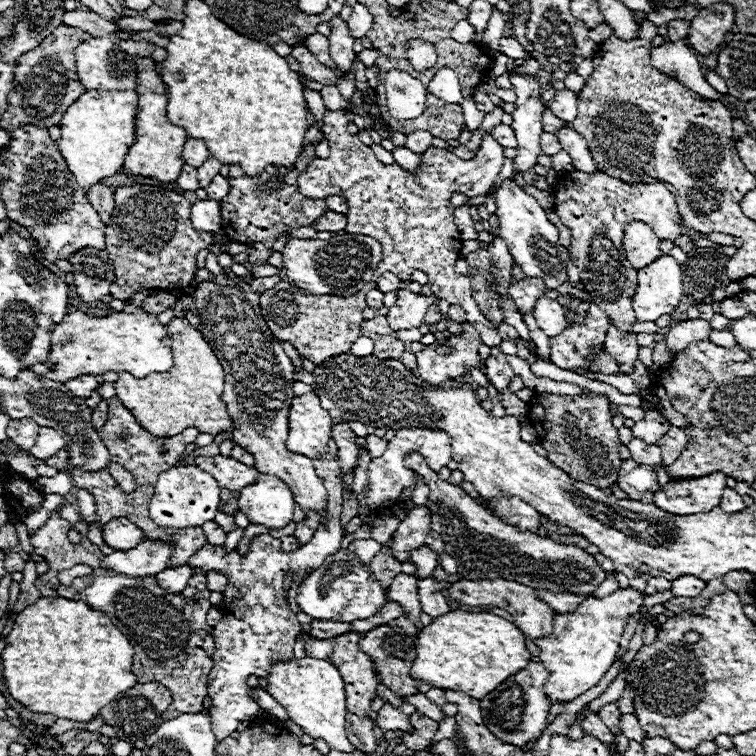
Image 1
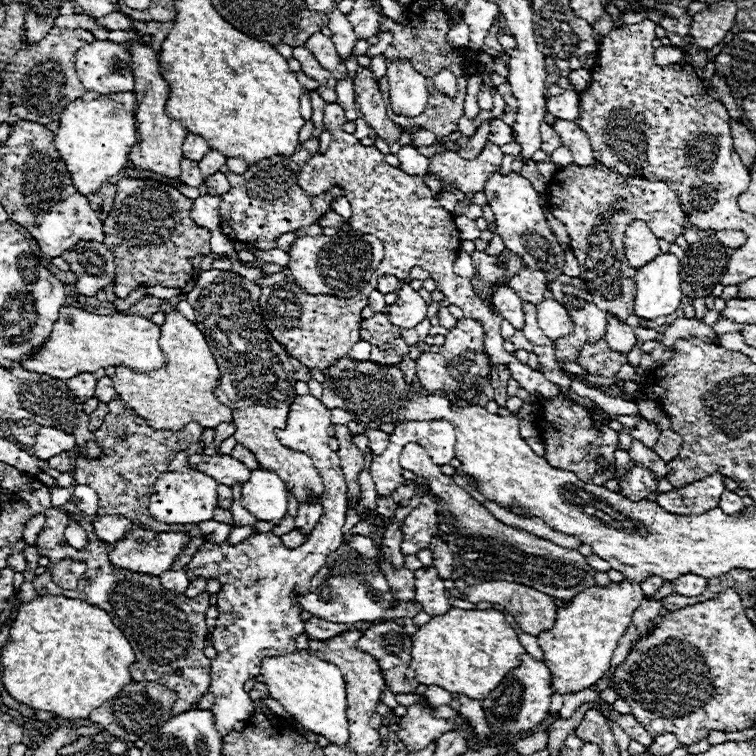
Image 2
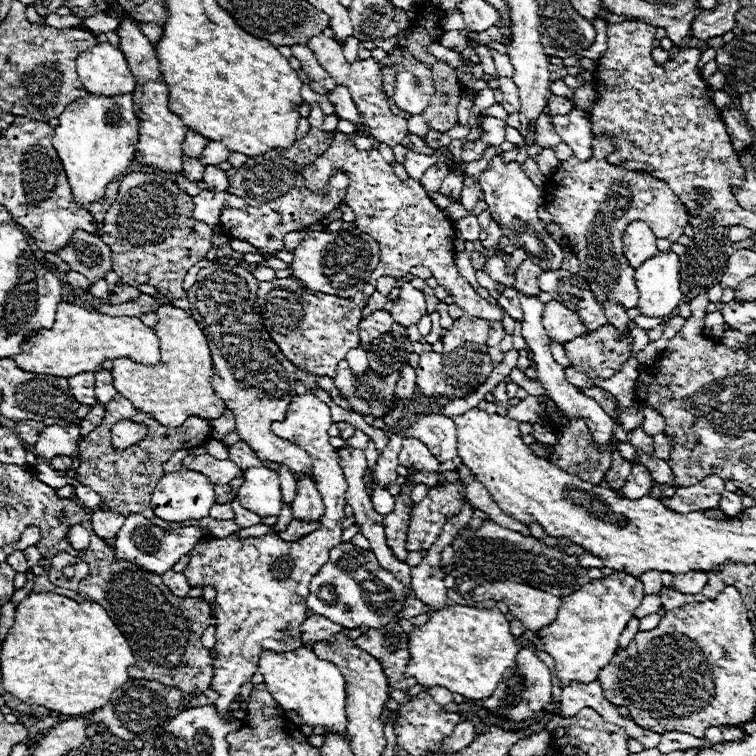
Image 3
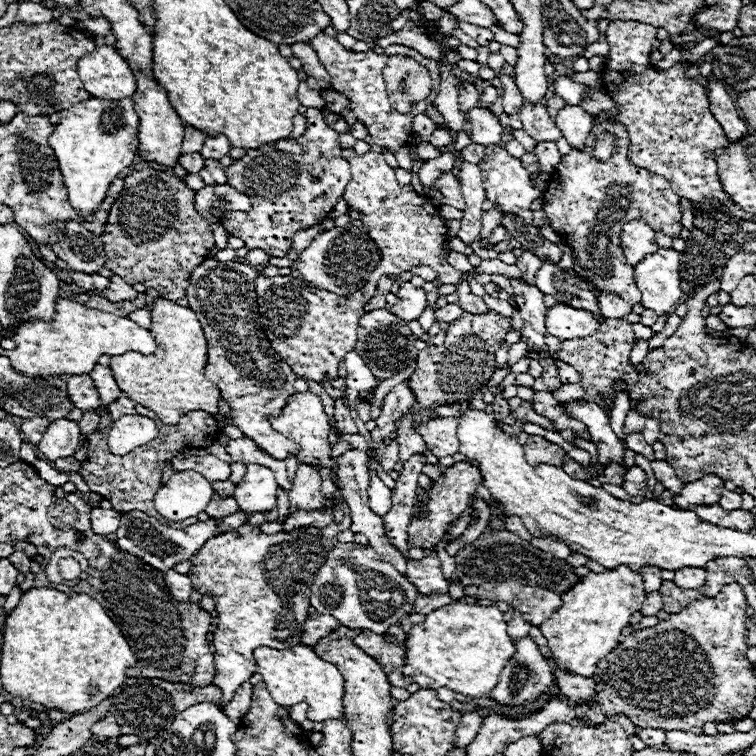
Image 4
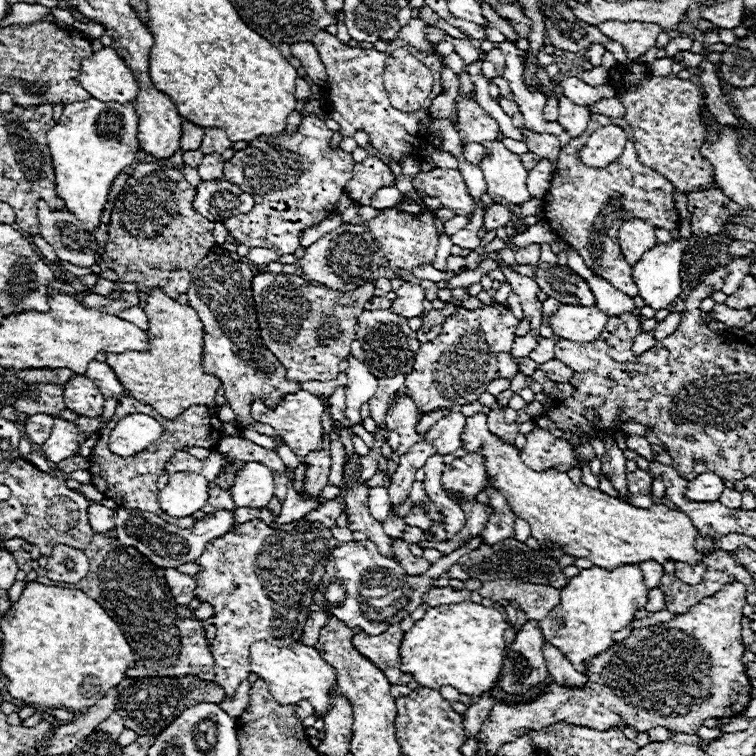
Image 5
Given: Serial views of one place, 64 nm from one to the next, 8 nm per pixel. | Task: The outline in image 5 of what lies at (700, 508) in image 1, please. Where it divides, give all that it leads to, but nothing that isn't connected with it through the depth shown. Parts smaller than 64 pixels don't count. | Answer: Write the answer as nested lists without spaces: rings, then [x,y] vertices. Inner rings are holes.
[[[704,472],[704,474],[698,474],[692,482],[688,482],[684,496],[700,502],[712,502],[720,498],[722,490],[724,490],[722,478],[716,476],[714,472]]]

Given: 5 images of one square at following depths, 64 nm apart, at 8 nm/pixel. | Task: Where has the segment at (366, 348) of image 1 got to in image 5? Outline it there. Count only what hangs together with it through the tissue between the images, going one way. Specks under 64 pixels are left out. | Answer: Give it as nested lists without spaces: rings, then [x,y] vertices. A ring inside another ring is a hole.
[[[348,356],[348,384],[346,384],[346,412],[344,416],[348,422],[362,422],[360,418],[360,408],[364,402],[368,402],[378,386],[378,378],[372,376],[366,366],[356,360],[354,356]]]

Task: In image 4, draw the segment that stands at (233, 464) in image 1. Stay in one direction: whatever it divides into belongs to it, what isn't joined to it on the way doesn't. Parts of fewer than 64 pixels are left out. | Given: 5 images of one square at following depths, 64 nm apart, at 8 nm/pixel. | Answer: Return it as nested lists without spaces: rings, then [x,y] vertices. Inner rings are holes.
[[[178,454],[176,458],[172,458],[172,470],[174,472],[196,470],[202,476],[206,476],[206,480],[210,480],[210,482],[230,478],[230,466],[214,454],[206,454],[206,456],[192,456],[190,454],[184,458],[182,458],[182,454]]]

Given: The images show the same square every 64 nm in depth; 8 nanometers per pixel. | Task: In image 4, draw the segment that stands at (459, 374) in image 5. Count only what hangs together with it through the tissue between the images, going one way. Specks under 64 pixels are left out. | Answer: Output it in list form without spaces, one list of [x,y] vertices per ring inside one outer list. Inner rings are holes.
[[[494,310],[486,314],[464,312],[460,318],[452,320],[444,330],[444,344],[419,351],[415,359],[416,368],[410,376],[410,390],[414,392],[418,406],[432,408],[436,404],[464,404],[478,392],[484,392],[496,370],[494,352],[502,346],[512,328],[512,318],[506,318]]]

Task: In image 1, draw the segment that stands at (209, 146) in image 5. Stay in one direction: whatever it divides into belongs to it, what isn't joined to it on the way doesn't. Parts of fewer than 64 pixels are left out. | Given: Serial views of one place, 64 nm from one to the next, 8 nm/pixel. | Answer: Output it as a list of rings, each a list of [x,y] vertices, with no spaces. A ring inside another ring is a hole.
[[[208,156],[208,160],[198,168],[200,186],[202,186],[202,188],[206,188],[206,186],[212,182],[212,178],[220,172],[220,168],[222,168],[222,164],[220,164],[214,156]]]

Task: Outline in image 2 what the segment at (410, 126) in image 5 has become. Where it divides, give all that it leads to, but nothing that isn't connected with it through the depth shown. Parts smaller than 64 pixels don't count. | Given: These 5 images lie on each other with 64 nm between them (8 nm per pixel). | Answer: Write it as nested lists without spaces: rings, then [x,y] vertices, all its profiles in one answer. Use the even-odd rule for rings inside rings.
[[[318,32],[318,34],[312,34],[304,46],[316,56],[316,60],[320,60],[320,64],[322,64],[328,72],[332,72],[332,76],[334,76],[336,80],[346,78],[346,74],[348,74],[346,64],[344,64],[342,58],[338,56],[338,52],[336,52],[336,48],[334,48],[334,42],[332,42],[328,36],[324,36],[324,34],[320,34],[320,32]],[[370,66],[356,68],[354,96],[356,96],[358,110],[366,116],[366,122],[374,130],[374,134],[388,144],[398,142],[404,128],[388,118],[386,100],[382,98],[382,92],[378,88],[378,80],[374,78],[374,72],[370,70]]]

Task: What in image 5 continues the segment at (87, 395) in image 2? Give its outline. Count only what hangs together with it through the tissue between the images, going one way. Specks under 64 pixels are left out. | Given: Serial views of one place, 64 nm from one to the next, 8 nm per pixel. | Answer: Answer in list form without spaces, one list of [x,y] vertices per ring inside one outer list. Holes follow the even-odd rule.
[[[74,376],[64,388],[64,404],[68,410],[86,418],[100,418],[104,396],[86,376]]]

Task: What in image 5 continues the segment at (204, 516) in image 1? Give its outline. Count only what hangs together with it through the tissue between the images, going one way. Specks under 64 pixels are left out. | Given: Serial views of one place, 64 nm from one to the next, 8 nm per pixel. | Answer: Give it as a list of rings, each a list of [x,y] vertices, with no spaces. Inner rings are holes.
[[[196,472],[170,474],[170,482],[158,494],[160,508],[176,518],[190,516],[208,500],[208,480]]]

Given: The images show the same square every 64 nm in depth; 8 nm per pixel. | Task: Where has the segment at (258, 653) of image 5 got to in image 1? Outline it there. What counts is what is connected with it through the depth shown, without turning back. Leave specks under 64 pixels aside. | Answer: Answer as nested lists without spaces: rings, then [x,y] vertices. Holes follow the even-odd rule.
[[[304,656],[300,660],[290,658],[284,662],[274,662],[268,674],[268,694],[280,702],[288,716],[302,726],[312,738],[322,738],[330,748],[340,752],[352,752],[350,740],[346,738],[346,694],[344,680],[338,668],[326,660]]]

